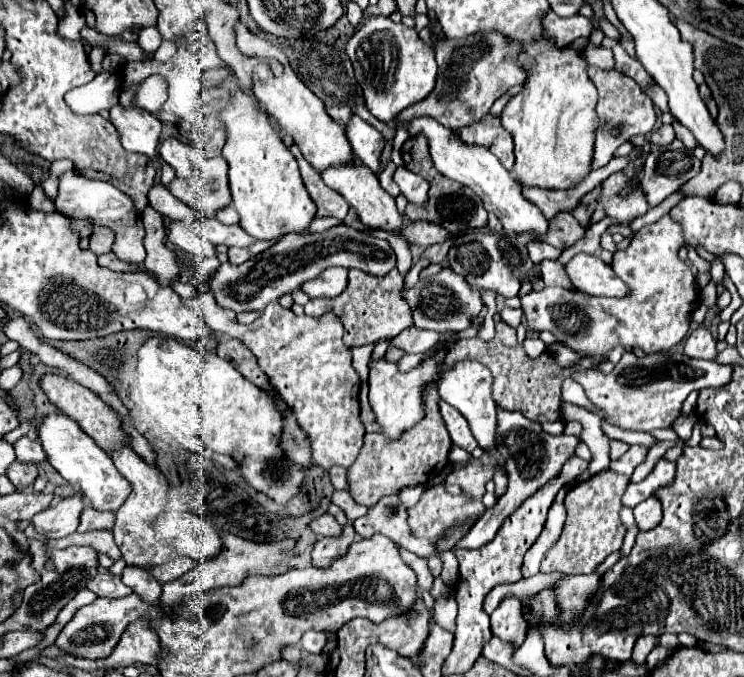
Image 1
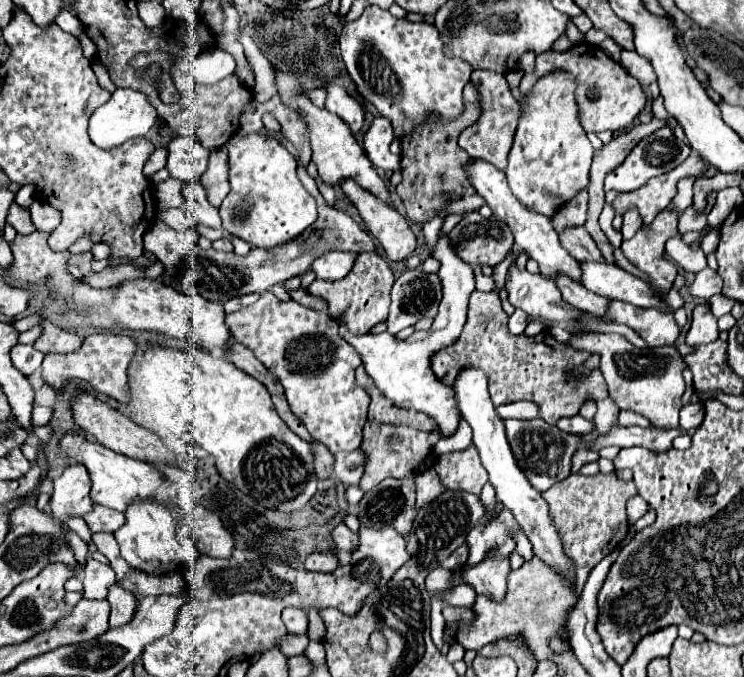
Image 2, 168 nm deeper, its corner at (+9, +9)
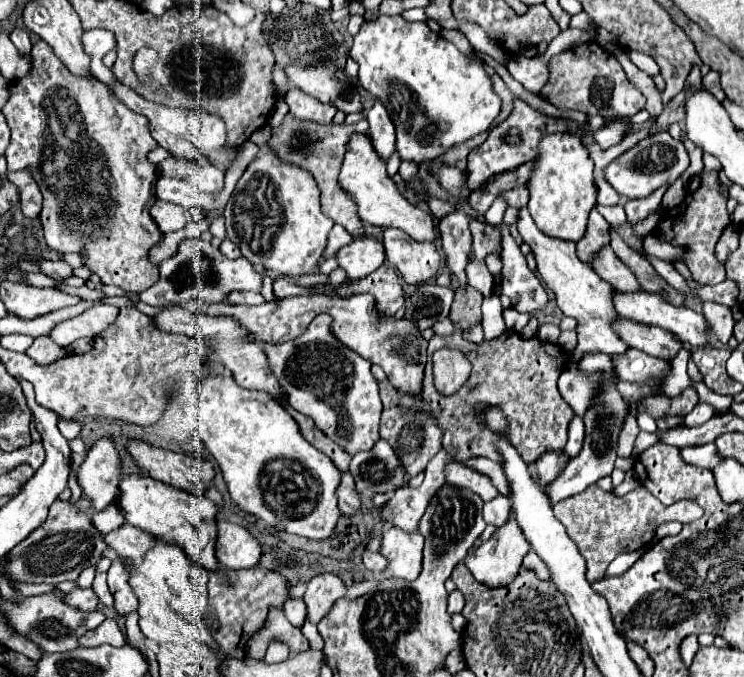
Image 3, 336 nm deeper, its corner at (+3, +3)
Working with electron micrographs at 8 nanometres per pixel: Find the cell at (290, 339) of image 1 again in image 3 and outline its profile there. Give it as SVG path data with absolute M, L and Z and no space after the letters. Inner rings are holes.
M320 314L296 342L264 344L270 368L282 382L294 410L312 418L314 424L348 454L372 450L380 440L378 424L382 402L378 380L370 372L370 362L346 348L330 334L330 316Z

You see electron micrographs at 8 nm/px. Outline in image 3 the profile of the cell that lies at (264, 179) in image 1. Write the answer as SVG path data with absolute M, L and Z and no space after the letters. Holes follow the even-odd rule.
M270 150L262 152L246 168L224 208L224 218L226 238L242 250L250 264L260 264L292 278L318 272L328 232L334 226L320 210L320 188L314 176L296 166L282 166Z

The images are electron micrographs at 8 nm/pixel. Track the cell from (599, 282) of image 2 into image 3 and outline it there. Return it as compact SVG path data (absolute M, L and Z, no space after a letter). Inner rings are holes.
M616 292L614 294L614 306L616 306L616 310L618 310L618 314L622 318L630 318L630 320L634 320L638 324L664 328L664 330L672 332L674 336L678 336L682 342L688 342L694 350L698 350L700 346L708 344L708 322L706 322L706 318L700 312L694 312L692 308L672 306L660 294L650 294L650 292L622 294L622 292Z

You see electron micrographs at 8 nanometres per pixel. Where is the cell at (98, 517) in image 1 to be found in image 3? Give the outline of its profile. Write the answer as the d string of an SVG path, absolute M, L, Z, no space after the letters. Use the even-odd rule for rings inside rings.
M126 524L122 530L114 530L114 534L106 534L106 544L118 552L122 558L130 558L134 564L140 564L144 554L156 544L156 540L144 530Z

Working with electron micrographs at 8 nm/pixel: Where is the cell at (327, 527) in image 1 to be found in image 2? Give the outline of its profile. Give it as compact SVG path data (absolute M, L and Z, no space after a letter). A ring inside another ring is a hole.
M342 522L332 528L332 540L334 540L334 544L336 544L338 550L350 552L350 550L356 546L356 538L358 538L358 534L352 532L352 530L350 530L346 524L342 524Z

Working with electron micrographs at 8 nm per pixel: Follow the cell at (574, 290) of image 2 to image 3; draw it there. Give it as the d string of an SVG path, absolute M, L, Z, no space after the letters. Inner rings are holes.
M618 318L614 322L614 330L618 330L632 348L662 360L672 360L682 350L682 342L658 326L638 326L638 322Z

